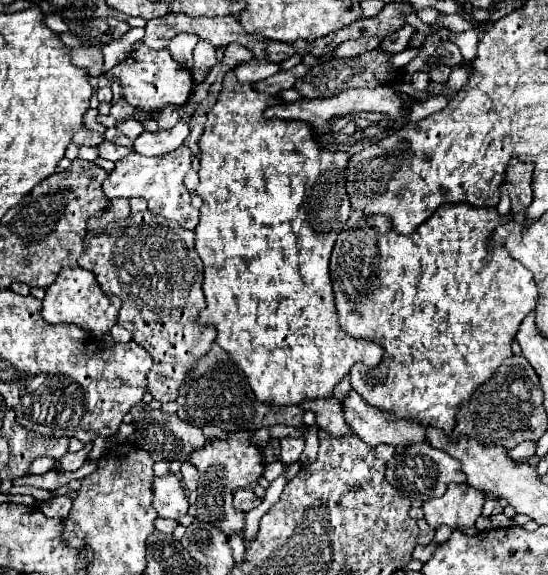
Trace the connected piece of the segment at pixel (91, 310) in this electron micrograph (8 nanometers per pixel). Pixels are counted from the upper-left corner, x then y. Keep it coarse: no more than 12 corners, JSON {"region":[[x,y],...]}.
{"region":[[61,269],[41,315],[93,337],[117,323],[121,299],[91,271]]}

